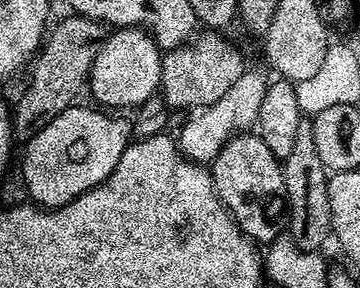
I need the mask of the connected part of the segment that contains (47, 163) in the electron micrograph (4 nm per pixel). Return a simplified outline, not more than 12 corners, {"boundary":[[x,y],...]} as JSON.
{"boundary":[[75,105],[25,140],[31,204],[100,186],[131,120]]}

